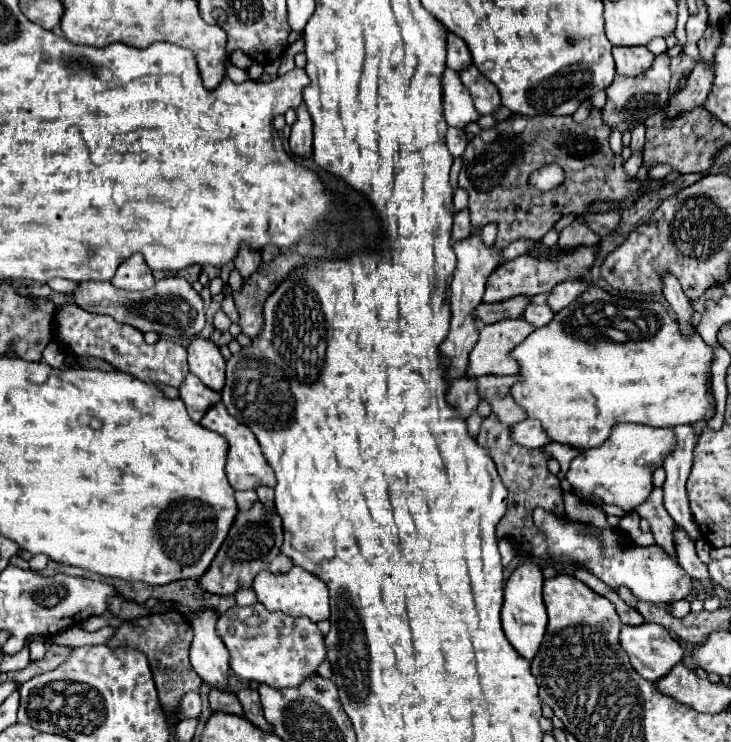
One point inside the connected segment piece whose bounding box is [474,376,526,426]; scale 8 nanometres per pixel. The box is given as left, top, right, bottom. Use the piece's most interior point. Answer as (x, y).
(494, 389)

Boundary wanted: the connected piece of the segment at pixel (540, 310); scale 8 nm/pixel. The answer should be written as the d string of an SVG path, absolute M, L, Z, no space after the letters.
M528 304L528 308L522 314L522 320L528 320L528 324L532 324L532 326L542 326L542 324L548 324L548 320L552 320L552 316L554 316L554 312L550 312L546 308L546 304L544 306Z

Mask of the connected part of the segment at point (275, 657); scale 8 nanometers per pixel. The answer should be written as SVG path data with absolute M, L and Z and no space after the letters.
M262 604L226 610L218 618L216 632L226 644L230 668L240 680L254 680L272 688L298 688L326 660L324 636L312 620L268 612Z

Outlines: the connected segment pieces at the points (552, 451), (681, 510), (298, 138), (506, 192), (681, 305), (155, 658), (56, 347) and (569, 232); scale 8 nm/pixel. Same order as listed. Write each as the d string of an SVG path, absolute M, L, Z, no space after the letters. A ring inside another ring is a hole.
M550 442L550 444L542 446L542 450L544 450L546 454L550 454L550 458L554 458L554 460L560 462L562 472L568 470L570 460L580 452L580 450L576 450L576 448L570 448L570 446L564 446L564 444L558 444L558 442Z
M690 424L676 426L674 434L676 434L676 448L670 452L670 456L666 456L662 464L666 470L666 482L662 486L664 506L668 514L674 518L674 522L688 532L688 538L698 540L700 530L692 520L686 494L686 480L692 468L692 450L696 446L696 434Z
M304 102L296 110L296 114L298 118L292 124L290 148L298 156L310 156L312 154L312 118L308 116L308 108Z
M592 108L584 122L574 122L572 116L516 116L482 130L468 142L462 154L462 170L458 186L468 194L468 210L472 226L498 224L496 248L504 248L518 238L542 240L542 236L566 214L586 214L592 204L608 200L620 204L634 192L656 192L664 180L628 178L624 172L622 154L614 154L608 146L610 128L602 120L602 110ZM546 164L560 164L566 172L566 182L554 190L540 192L526 186L528 174Z
M670 274L664 276L664 298L666 298L666 302L670 304L670 308L676 314L676 320L680 324L680 332L684 336L692 336L694 330L696 330L692 326L692 312L694 312L694 308L692 308L690 300L684 296L678 280L674 276L670 276Z
M170 610L164 614L148 614L144 618L124 622L116 630L114 640L118 642L120 648L136 648L136 650L146 654L154 682L156 682L156 688L158 688L158 698L160 698L166 712L174 712L178 708L180 696L184 696L186 692L200 690L202 680L192 670L192 664L188 660L192 630L190 630L188 620L178 610Z
M50 342L50 344L44 348L42 360L44 360L46 364L50 364L50 366L62 366L62 364L64 364L64 354L62 354L62 350L60 350L60 344Z
M576 218L570 226L566 226L560 232L558 248L564 252L570 252L570 250L576 250L576 246L596 246L598 240L600 240L600 236L594 234L582 220Z

